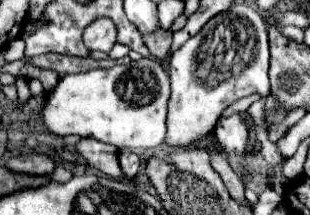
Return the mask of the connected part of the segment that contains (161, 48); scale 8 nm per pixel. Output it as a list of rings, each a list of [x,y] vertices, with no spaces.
[[[160,29],[160,31],[154,31],[152,35],[144,35],[144,45],[146,45],[146,47],[150,49],[150,53],[152,53],[156,59],[160,59],[160,61],[164,61],[166,53],[168,53],[168,49],[170,49],[170,43],[172,43],[172,31]]]

